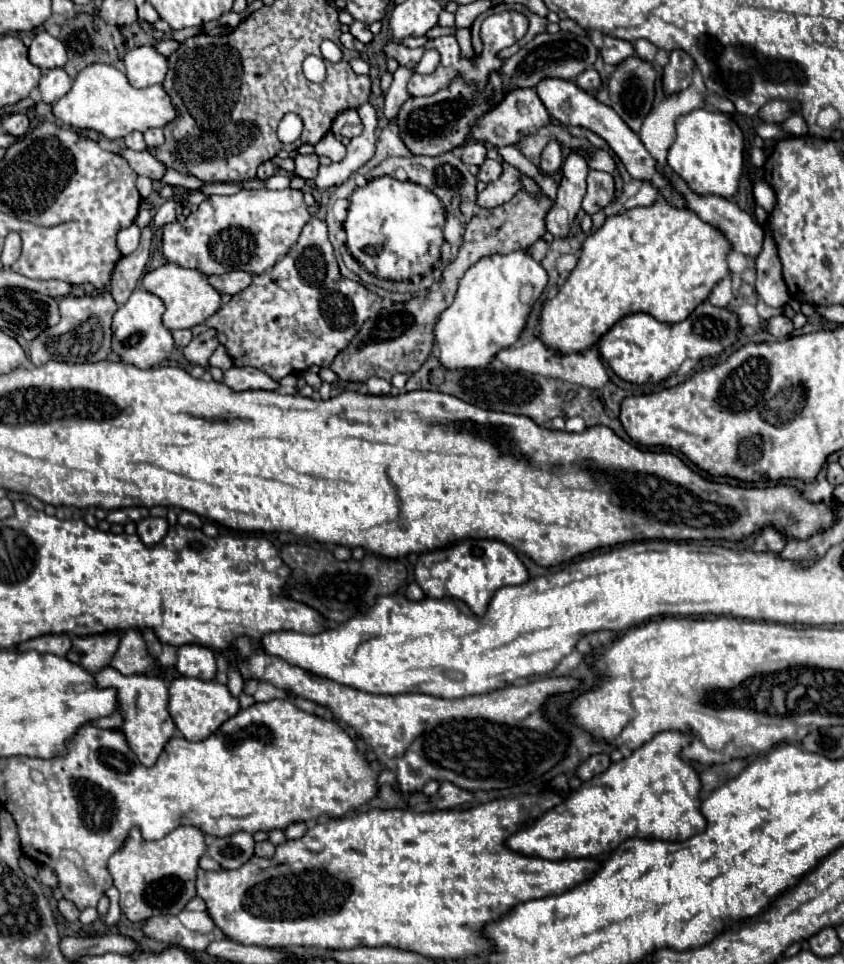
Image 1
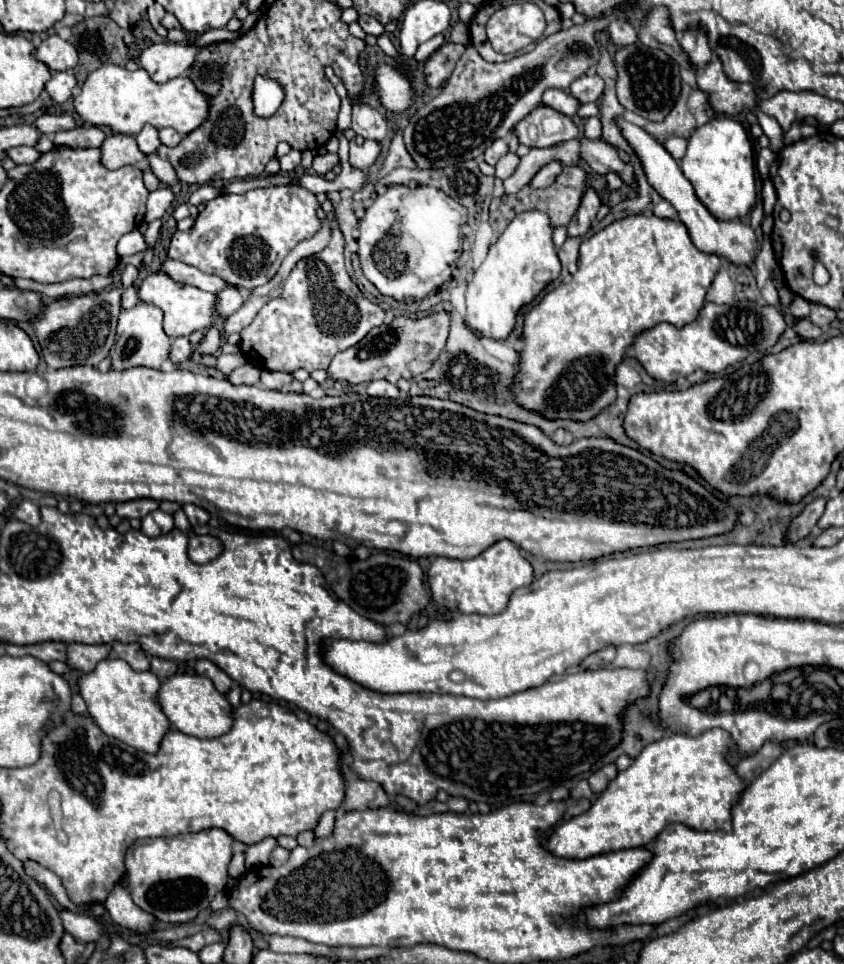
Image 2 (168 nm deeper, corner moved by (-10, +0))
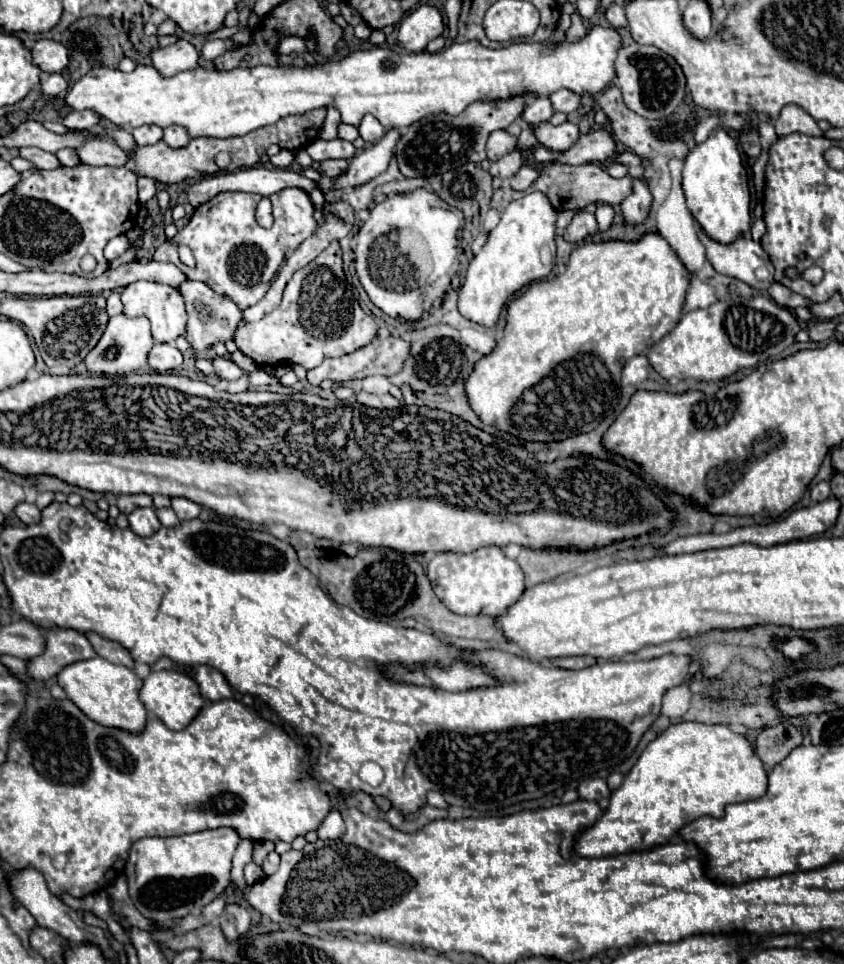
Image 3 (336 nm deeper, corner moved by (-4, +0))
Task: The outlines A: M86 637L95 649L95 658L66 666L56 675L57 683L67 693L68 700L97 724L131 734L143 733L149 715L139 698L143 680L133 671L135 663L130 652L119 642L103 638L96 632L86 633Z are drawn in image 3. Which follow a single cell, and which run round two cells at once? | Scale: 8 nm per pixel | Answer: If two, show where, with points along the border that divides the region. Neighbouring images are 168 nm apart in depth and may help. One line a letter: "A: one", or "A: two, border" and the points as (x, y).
A: two, border (96, 655), (100, 655), (114, 663), (122, 663), (132, 670)

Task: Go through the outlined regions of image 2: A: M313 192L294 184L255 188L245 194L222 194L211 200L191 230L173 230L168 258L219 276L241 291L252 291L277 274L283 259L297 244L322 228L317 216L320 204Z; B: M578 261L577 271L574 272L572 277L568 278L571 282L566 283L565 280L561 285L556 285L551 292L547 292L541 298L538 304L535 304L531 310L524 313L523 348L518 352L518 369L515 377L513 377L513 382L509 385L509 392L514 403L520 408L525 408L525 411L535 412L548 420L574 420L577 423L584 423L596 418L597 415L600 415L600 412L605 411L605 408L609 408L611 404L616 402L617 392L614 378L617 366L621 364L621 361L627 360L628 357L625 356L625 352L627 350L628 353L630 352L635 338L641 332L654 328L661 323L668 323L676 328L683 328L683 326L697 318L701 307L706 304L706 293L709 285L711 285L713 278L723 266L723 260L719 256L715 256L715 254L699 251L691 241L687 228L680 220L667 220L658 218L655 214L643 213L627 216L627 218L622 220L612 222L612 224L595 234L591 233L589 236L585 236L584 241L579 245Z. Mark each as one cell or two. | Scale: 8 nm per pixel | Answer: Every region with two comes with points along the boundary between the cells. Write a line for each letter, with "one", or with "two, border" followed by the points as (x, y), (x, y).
A: one
B: one

